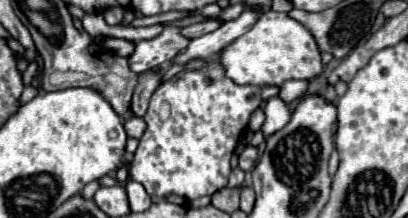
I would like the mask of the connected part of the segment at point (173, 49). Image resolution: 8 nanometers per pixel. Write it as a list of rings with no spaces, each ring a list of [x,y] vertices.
[[[172,27],[172,29],[162,29],[162,33],[154,39],[140,41],[134,49],[134,53],[128,57],[130,69],[134,73],[144,73],[150,69],[156,69],[164,61],[170,61],[174,55],[178,55],[190,39],[180,35],[182,27]]]

